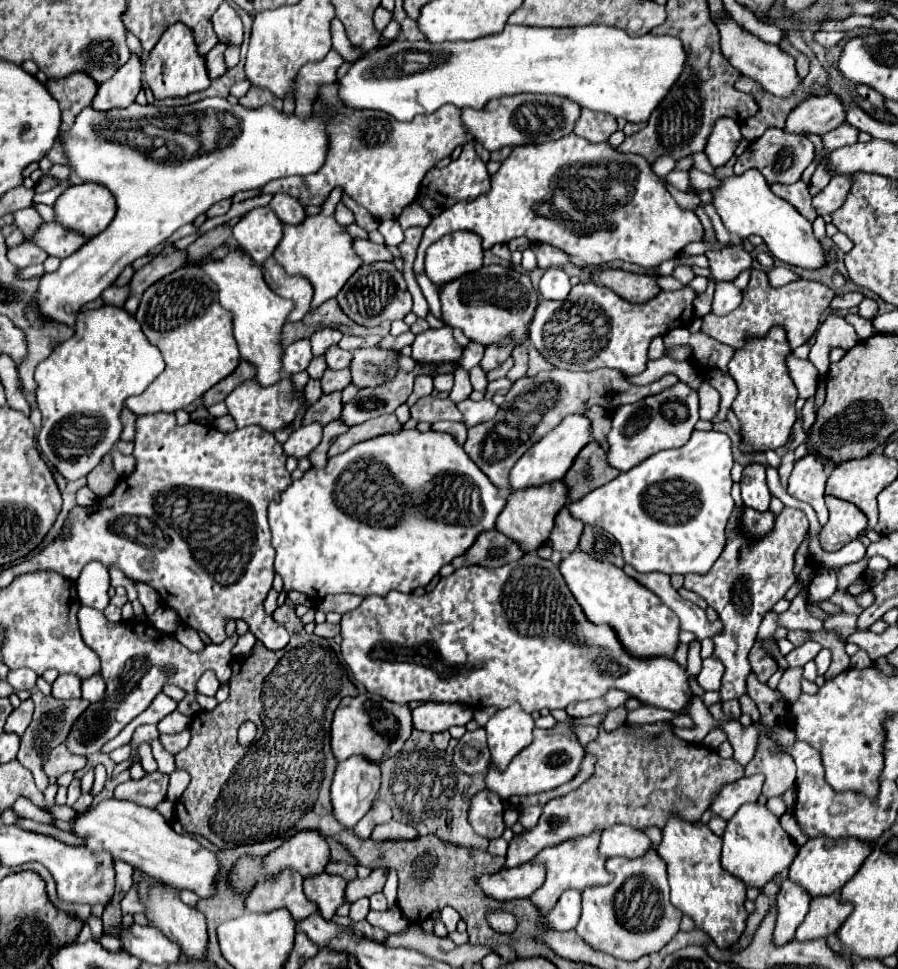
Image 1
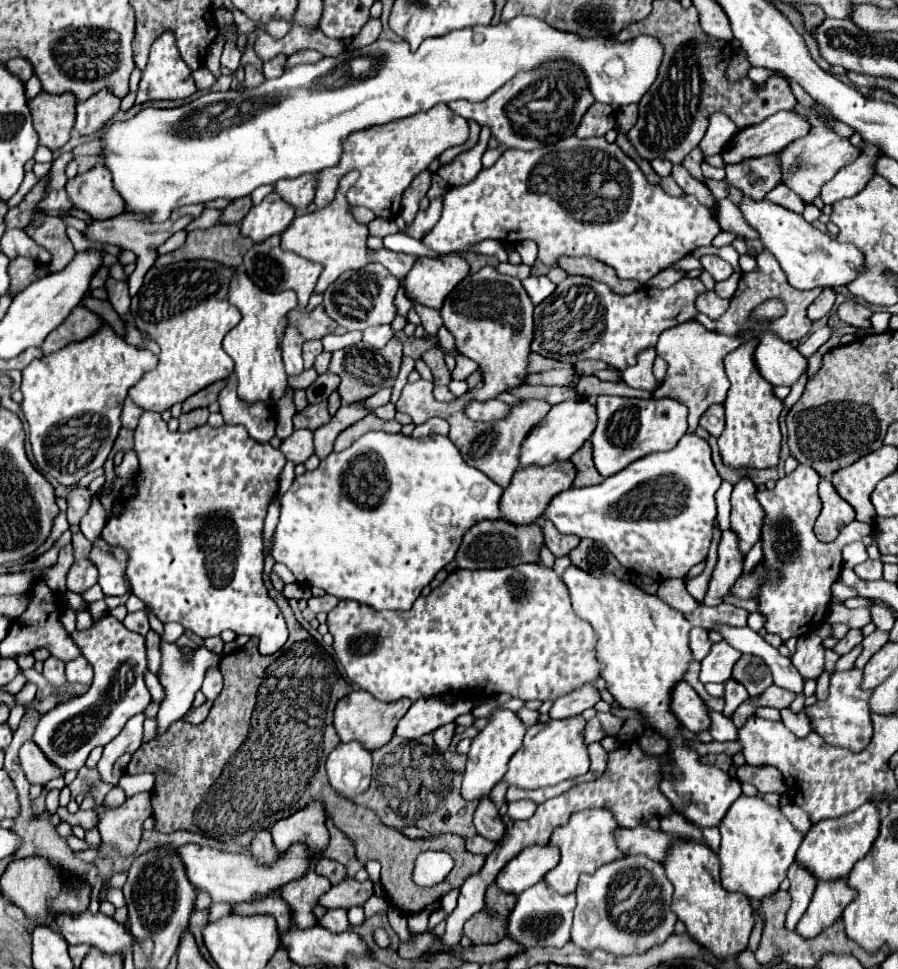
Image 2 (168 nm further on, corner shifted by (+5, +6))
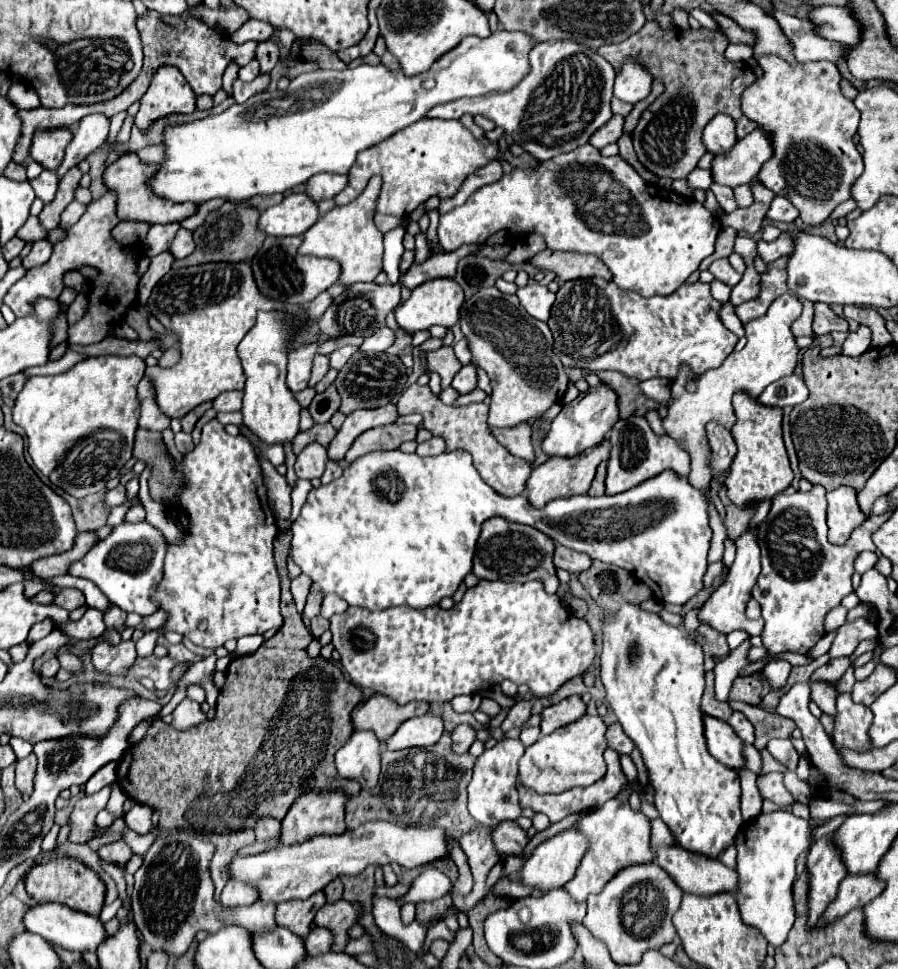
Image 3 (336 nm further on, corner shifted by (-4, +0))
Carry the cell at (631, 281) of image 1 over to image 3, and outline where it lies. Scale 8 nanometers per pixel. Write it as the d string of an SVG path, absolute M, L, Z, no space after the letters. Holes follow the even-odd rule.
M544 250L536 254L530 262L540 270L552 270L560 282L578 280L578 278L594 278L594 276L600 276L612 282L612 276L606 264L602 264L602 260L598 260L598 256L592 256L592 254Z

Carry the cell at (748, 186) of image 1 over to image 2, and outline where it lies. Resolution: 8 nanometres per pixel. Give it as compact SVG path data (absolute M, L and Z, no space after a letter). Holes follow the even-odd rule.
M743 198L741 212L745 220L761 234L763 246L777 258L781 270L787 276L787 282L797 290L813 290L813 288L839 288L849 286L861 270L865 270L865 256L853 244L841 244L829 234L819 232L815 226L805 222L803 216L785 210L769 200L753 202L751 198Z

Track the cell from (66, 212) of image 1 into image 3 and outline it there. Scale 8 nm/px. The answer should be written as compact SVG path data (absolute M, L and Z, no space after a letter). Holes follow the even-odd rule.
M128 154L120 156L116 162L112 162L104 172L104 184L108 190L116 192L116 212L120 220L134 220L134 222L148 222L148 224L166 224L166 222L182 222L184 218L192 216L196 212L196 204L176 204L164 198L158 198L150 192L146 186L146 180L154 172L154 164L142 164L138 156Z

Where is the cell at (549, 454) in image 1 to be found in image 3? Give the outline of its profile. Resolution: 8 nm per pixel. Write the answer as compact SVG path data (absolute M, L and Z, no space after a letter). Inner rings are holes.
M602 384L602 388L590 388L588 392L582 392L576 400L570 404L562 406L562 412L552 420L550 432L542 442L542 450L548 458L560 456L560 458L572 458L578 456L594 446L598 446L612 424L618 420L618 404L616 404L616 394L608 384Z

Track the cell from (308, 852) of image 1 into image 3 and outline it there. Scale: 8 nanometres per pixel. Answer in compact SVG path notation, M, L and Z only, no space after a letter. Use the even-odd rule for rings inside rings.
M306 794L300 796L286 818L282 820L282 844L298 844L310 838L308 834L344 834L344 804L346 794Z

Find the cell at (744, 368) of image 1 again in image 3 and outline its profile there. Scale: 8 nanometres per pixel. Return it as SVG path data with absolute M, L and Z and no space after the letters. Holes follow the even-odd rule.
M746 392L734 394L734 410L736 424L732 426L732 434L738 444L738 452L730 464L730 472L724 482L728 488L728 498L736 506L774 498L784 488L788 488L794 478L782 440L782 410L776 406L764 406L758 402L758 398L746 396Z

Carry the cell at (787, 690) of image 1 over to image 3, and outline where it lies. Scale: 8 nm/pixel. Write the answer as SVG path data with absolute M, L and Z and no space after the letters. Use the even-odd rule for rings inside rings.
M736 702L736 708L734 710L744 712L744 716L754 724L754 728L756 728L754 746L758 750L764 748L770 738L790 738L790 734L796 728L794 720L784 720L776 712L766 712L762 708L758 708L758 706Z

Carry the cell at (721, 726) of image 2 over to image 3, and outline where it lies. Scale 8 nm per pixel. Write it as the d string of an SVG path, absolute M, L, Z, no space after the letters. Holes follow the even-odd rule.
M744 744L742 754L744 754L744 766L748 770L752 770L756 776L760 776L760 754L758 754L758 750L752 744Z

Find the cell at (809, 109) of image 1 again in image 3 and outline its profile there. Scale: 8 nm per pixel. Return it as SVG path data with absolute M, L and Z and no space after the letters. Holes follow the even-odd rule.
M760 128L738 140L738 144L724 156L716 156L712 162L712 178L718 184L740 186L750 184L766 160L774 156L774 146L770 144L768 132Z

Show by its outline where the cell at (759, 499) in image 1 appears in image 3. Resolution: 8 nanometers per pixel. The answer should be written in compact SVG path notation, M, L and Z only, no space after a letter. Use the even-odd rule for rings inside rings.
M750 526L742 536L738 536L736 540L736 560L730 568L730 574L726 578L726 582L714 592L714 596L710 596L710 600L704 604L702 612L700 612L700 620L708 622L712 628L716 628L722 634L730 634L734 630L746 630L752 636L760 636L762 634L762 620L748 620L745 615L745 609L751 598L751 592L756 584L756 578L760 574L760 548L758 548L758 528Z

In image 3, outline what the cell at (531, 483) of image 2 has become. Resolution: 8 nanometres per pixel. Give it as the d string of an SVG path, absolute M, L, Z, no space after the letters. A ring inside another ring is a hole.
M604 440L594 450L586 450L572 458L548 458L542 466L536 466L526 480L526 498L534 508L544 508L554 498L570 498L574 494L586 494L590 488L590 482L594 480L596 466L602 458L608 458L610 454L610 442Z

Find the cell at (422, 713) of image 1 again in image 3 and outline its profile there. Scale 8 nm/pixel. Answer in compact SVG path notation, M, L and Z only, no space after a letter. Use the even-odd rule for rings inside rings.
M426 714L418 718L406 720L398 732L386 740L388 750L402 750L410 746L422 746L422 744L434 744L444 732L444 720L442 716Z

